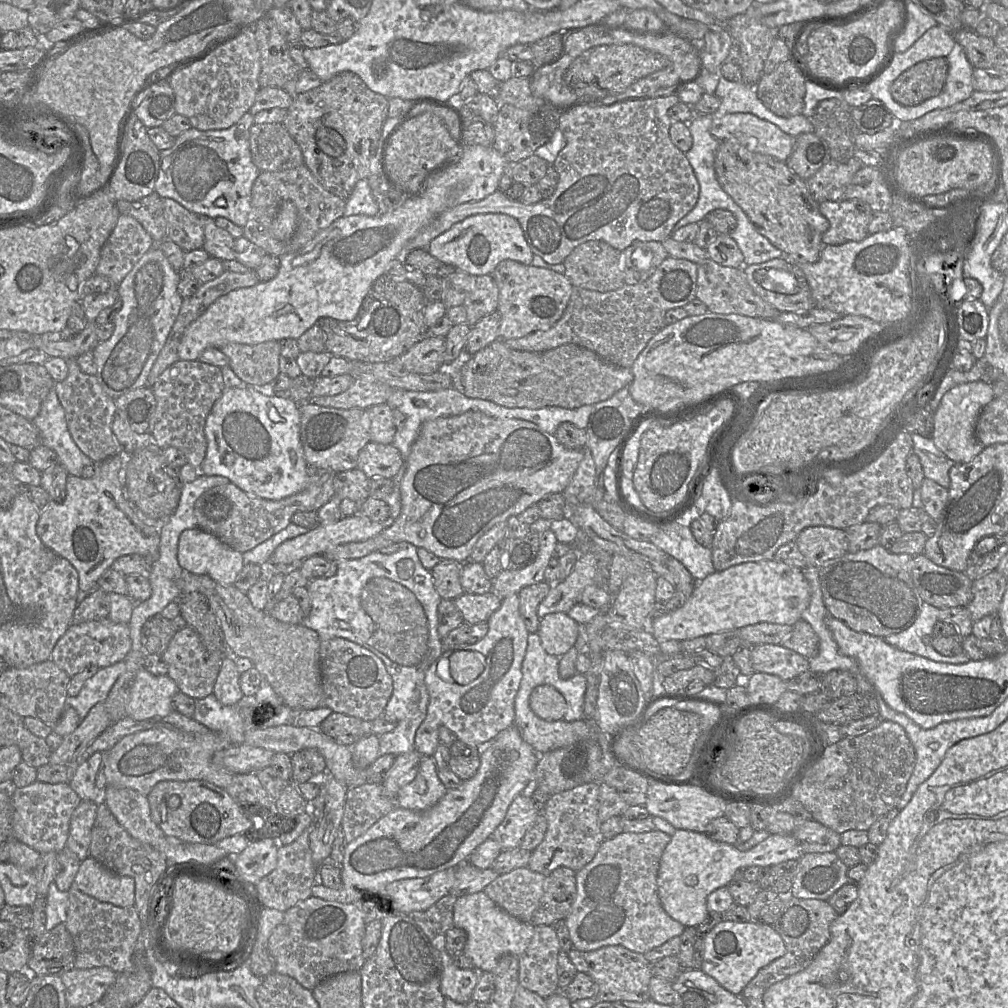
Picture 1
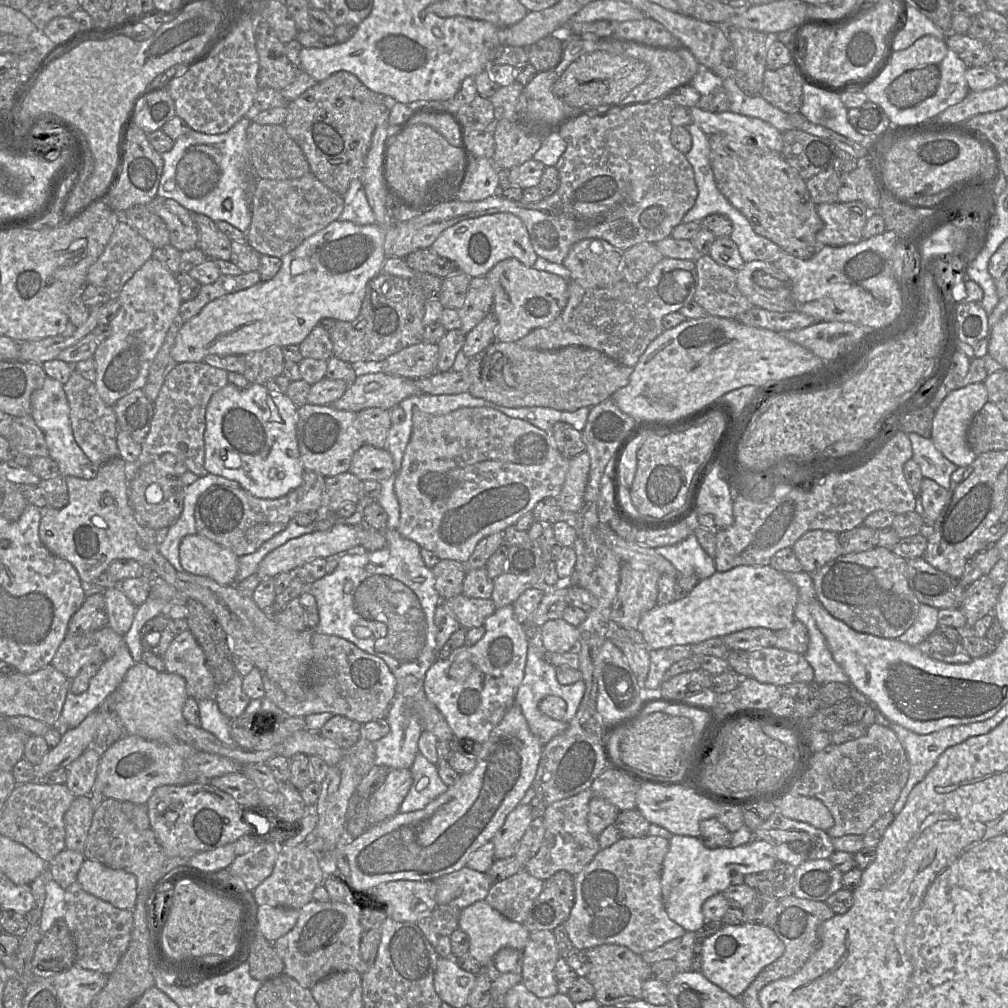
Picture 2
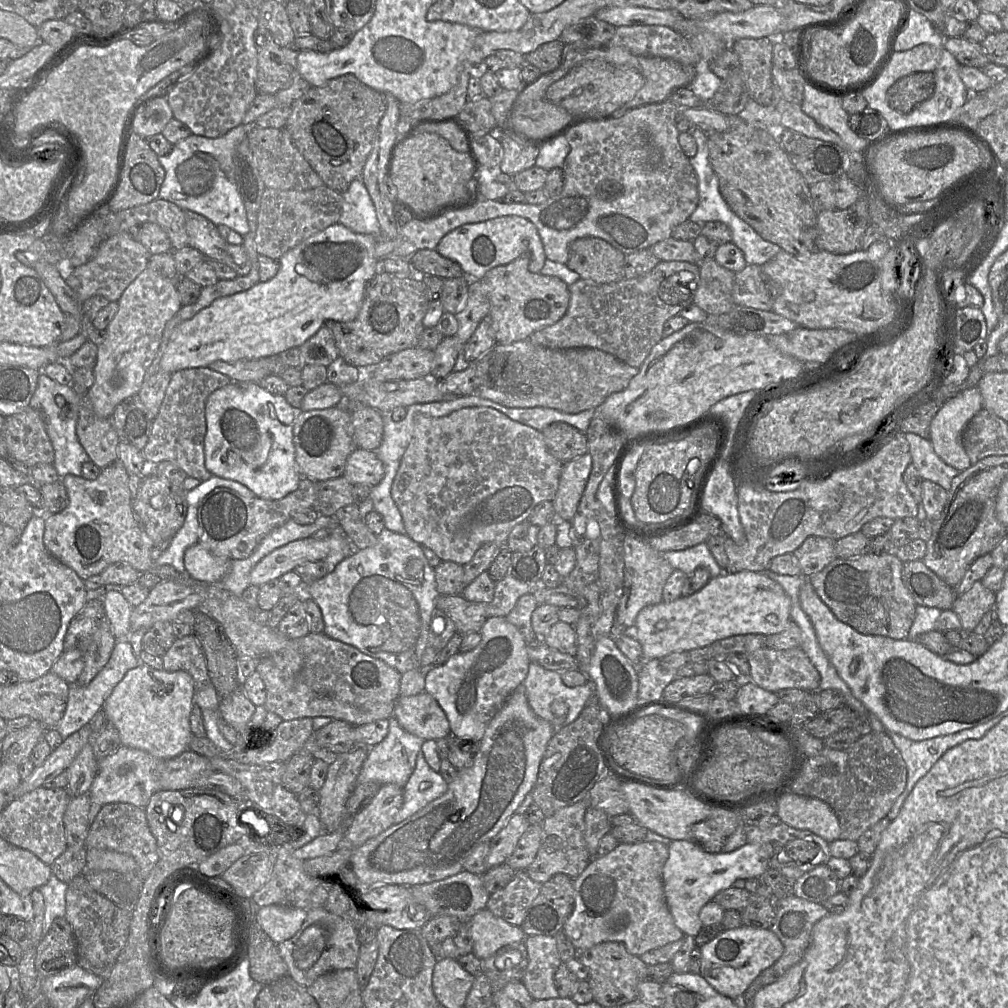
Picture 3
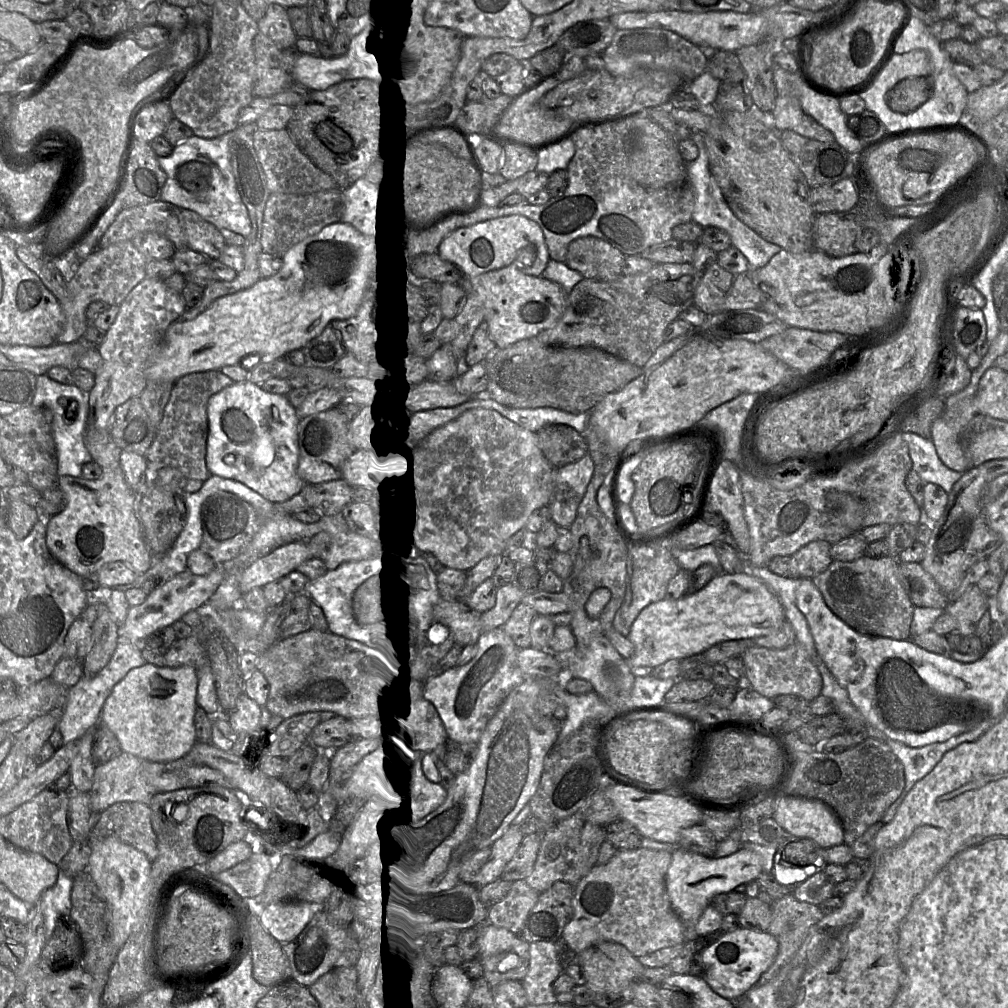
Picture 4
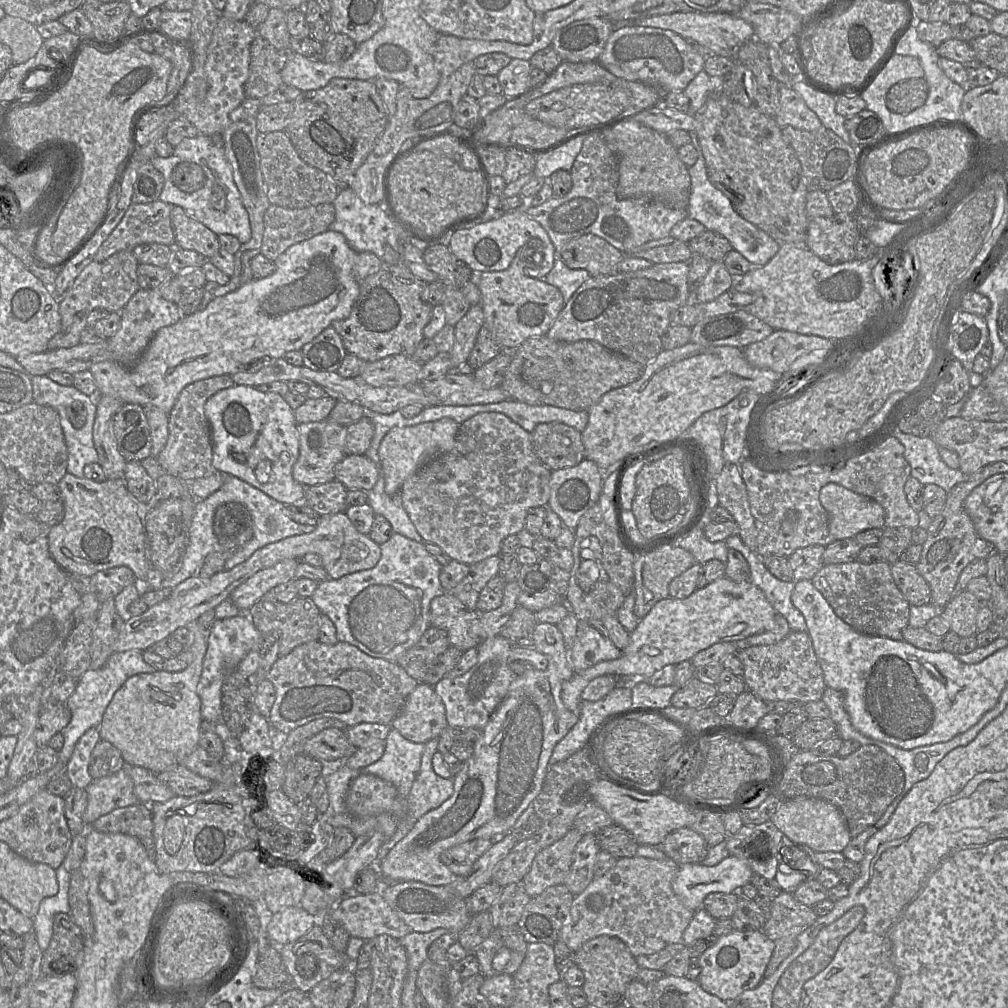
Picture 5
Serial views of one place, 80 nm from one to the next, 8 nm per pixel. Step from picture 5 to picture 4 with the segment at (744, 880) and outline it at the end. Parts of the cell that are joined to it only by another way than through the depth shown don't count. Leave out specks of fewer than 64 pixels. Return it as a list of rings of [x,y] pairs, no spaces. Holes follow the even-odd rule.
[[[673,848],[666,889],[671,906],[685,928],[685,941],[703,936],[696,933],[695,926],[715,895],[734,891],[737,886],[756,880],[762,872],[760,857],[744,848],[722,858],[707,858],[682,848]]]

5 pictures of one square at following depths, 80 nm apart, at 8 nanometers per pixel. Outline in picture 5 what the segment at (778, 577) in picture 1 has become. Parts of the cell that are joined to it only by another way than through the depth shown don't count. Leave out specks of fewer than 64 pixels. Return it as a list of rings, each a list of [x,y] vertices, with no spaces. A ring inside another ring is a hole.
[[[720,578],[684,599],[668,597],[657,602],[630,633],[629,644],[615,660],[601,661],[574,673],[561,689],[565,707],[579,716],[581,694],[594,678],[611,675],[621,680],[636,680],[651,676],[666,665],[677,665],[700,651],[721,642],[736,642],[773,629],[775,609],[764,593],[749,582],[734,582]]]

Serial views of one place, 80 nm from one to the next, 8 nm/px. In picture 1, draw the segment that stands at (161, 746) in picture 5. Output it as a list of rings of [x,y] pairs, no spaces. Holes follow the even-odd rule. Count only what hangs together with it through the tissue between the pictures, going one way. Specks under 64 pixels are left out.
[[[141,668],[130,689],[125,714],[137,721],[167,716],[174,710],[172,700],[178,692],[168,675],[154,675]]]

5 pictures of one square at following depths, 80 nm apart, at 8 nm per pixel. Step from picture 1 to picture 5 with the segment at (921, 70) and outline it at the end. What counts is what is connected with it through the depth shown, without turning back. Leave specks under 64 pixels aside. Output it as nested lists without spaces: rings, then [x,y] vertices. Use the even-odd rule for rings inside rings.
[[[926,77],[904,79],[894,84],[885,96],[886,107],[903,119],[925,104],[928,97]]]

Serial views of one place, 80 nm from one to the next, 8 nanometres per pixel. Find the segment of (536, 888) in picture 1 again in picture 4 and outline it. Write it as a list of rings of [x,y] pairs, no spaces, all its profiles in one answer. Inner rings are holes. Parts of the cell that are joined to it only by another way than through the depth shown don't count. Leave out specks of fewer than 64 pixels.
[[[526,879],[512,882],[507,895],[488,907],[486,922],[521,934],[527,915],[536,904],[539,894],[527,884]]]

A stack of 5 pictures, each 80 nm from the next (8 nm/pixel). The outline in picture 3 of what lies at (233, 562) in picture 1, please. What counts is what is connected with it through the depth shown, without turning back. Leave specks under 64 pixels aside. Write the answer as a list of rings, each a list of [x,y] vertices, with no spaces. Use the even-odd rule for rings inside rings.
[[[199,542],[184,553],[186,572],[196,581],[205,584],[218,583],[228,572],[230,560],[213,555]]]

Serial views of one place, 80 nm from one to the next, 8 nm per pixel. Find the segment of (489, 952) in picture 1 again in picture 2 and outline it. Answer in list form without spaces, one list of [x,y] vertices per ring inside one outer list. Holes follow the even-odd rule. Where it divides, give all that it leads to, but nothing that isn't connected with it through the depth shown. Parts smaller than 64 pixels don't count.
[[[486,900],[477,901],[460,910],[459,928],[469,936],[470,954],[481,966],[486,965],[492,957],[504,948],[523,950],[529,940],[530,932],[524,924],[514,922],[493,909]]]

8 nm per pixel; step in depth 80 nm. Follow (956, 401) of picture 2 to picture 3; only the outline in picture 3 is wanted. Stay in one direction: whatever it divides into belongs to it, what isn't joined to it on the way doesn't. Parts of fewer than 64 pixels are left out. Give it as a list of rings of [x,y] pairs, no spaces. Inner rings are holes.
[[[978,387],[965,389],[946,400],[930,424],[930,442],[935,453],[958,471],[971,466],[962,444],[967,423],[983,409]]]

